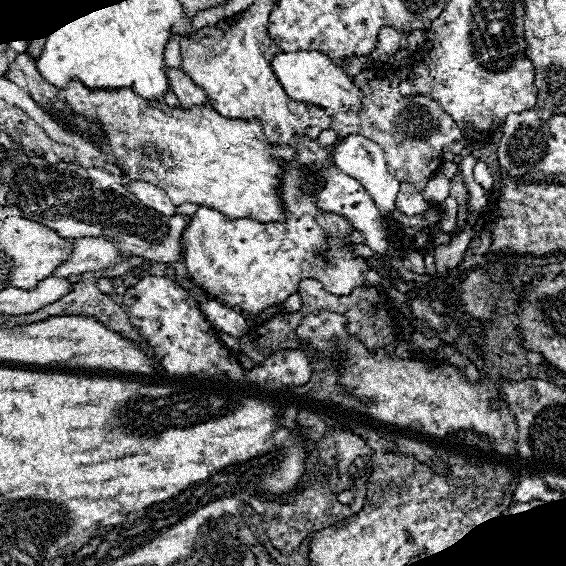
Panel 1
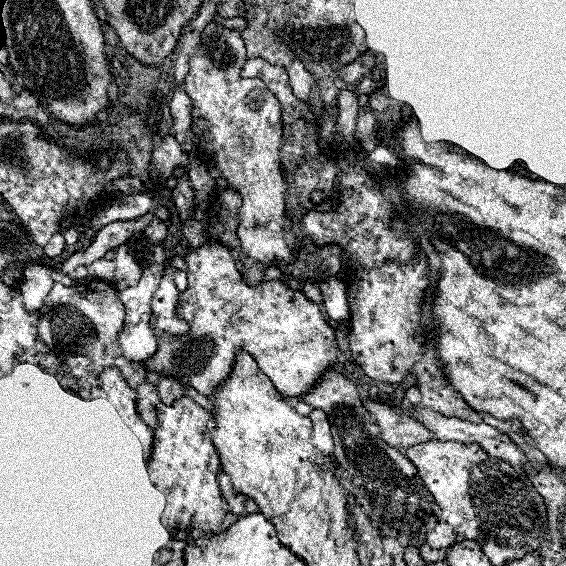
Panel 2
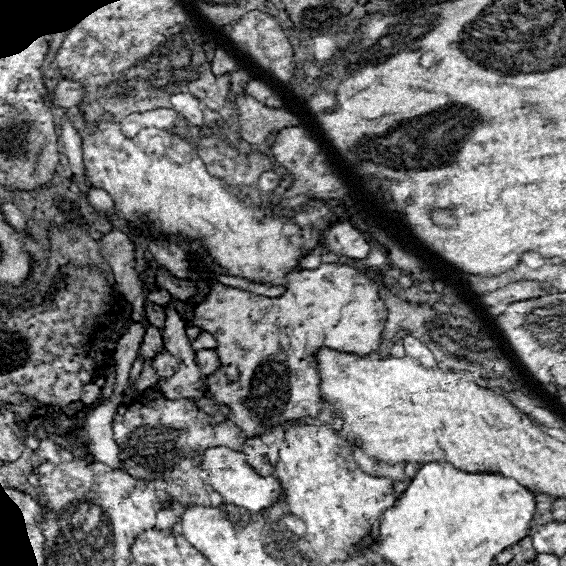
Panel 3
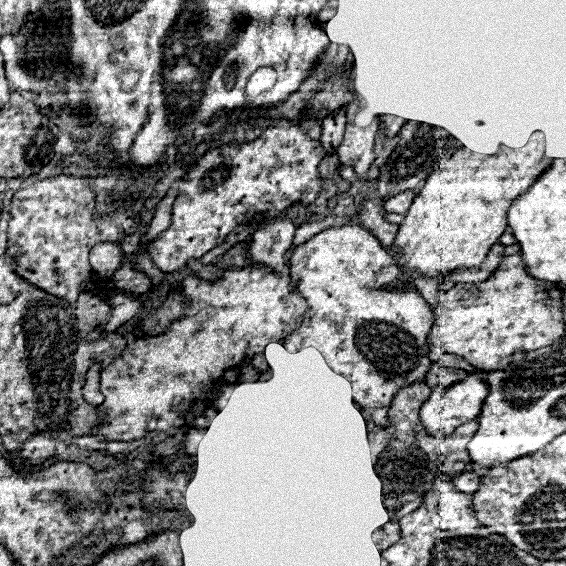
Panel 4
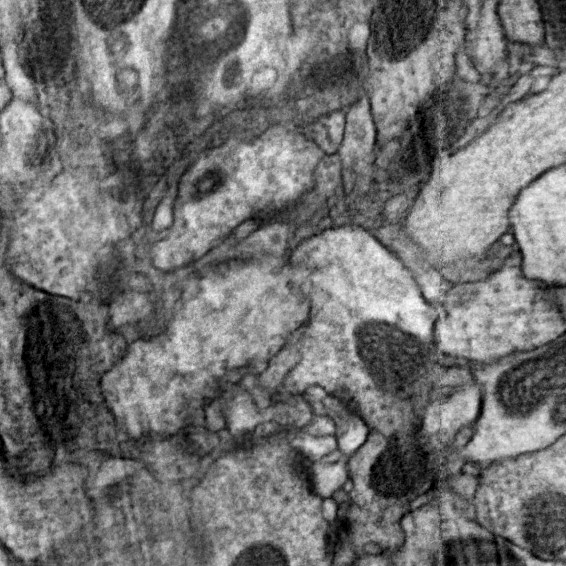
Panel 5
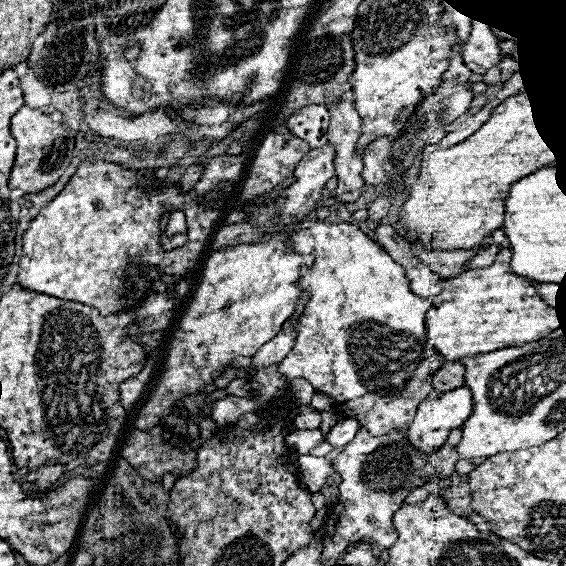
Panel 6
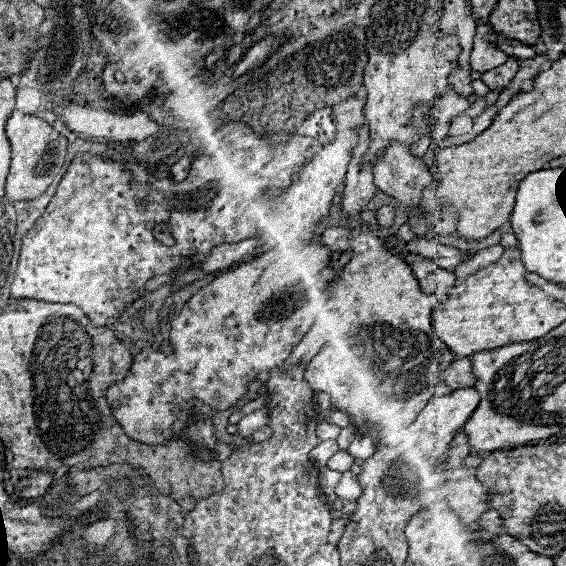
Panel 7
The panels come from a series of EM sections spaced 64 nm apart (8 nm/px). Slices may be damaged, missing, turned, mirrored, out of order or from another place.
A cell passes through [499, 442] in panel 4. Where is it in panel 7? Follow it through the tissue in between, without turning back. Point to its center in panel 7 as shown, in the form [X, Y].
[519, 406]

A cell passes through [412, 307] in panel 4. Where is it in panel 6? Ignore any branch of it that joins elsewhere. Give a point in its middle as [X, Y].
[363, 341]

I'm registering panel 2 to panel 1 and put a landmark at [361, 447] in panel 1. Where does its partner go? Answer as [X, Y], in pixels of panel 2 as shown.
[338, 92]

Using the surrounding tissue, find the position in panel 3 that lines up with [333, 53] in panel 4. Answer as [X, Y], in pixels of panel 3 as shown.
[495, 275]

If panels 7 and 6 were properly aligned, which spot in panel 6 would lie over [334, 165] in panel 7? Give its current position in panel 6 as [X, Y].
[322, 165]

